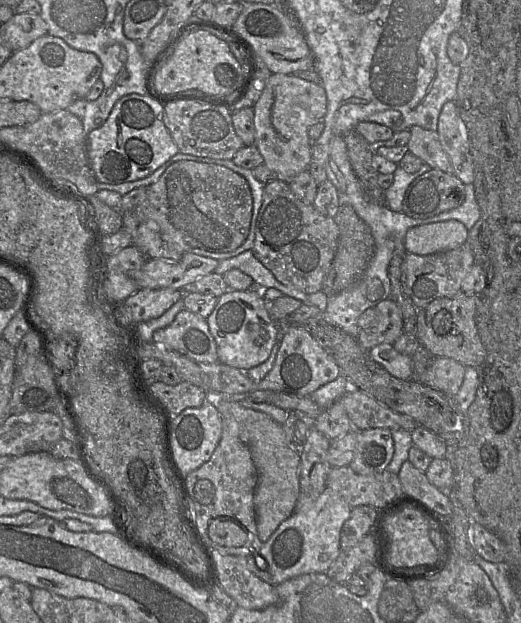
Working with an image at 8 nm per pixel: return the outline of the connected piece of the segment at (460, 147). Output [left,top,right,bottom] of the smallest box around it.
[437,100,474,185]

